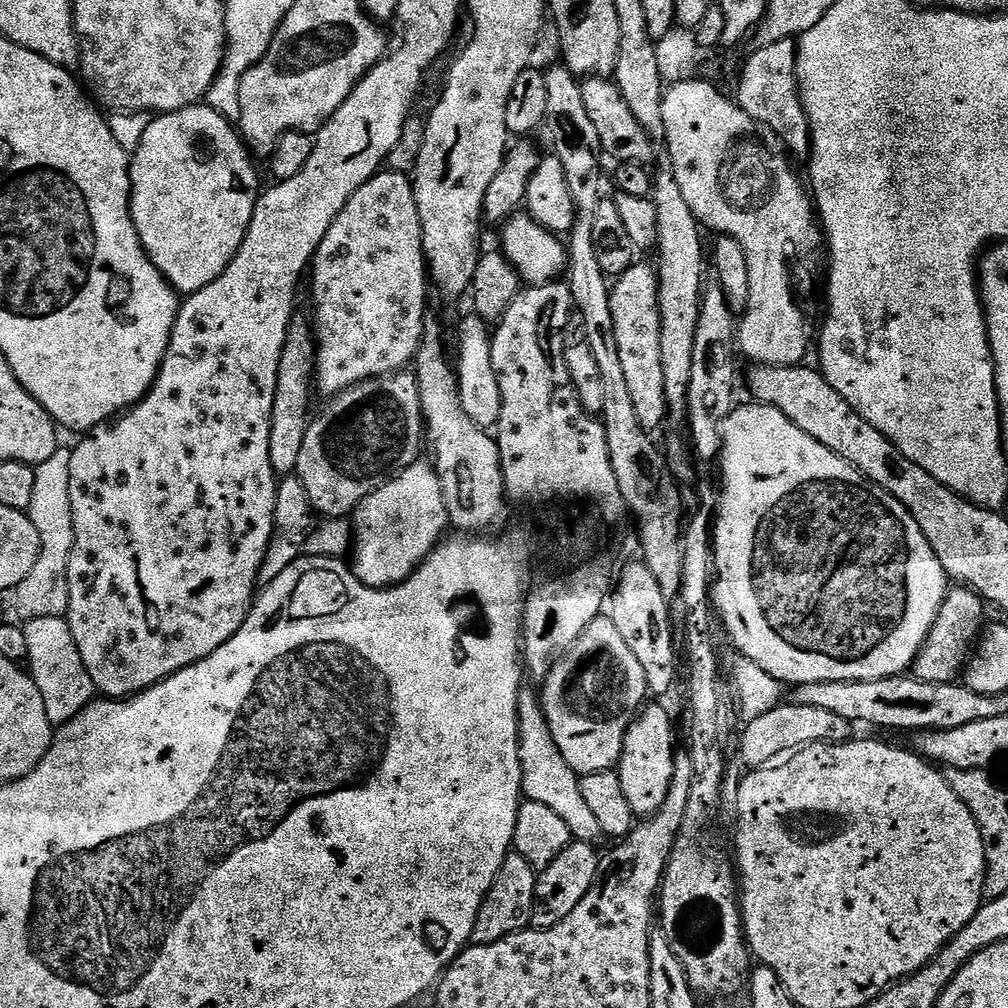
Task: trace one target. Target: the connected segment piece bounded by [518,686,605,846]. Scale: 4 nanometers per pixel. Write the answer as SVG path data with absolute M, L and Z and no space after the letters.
M529 686L521 687L518 698L518 732L520 738L520 761L522 762L522 786L523 795L534 802L542 802L554 810L570 826L570 834L573 841L581 844L599 845L599 840L605 839L602 826L586 803L586 797L582 794L580 777L562 758L562 750L558 750L558 742L554 742L554 734L550 734L550 726L546 722L544 705L541 697Z

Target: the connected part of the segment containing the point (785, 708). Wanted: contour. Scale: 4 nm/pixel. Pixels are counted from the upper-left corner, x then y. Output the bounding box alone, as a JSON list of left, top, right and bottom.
[740,702,854,770]

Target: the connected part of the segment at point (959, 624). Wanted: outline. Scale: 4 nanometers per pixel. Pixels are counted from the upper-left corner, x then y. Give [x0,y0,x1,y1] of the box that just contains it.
[914,586,986,684]

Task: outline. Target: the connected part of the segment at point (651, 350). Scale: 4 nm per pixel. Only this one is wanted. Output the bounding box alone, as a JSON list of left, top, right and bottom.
[610,263,668,430]

